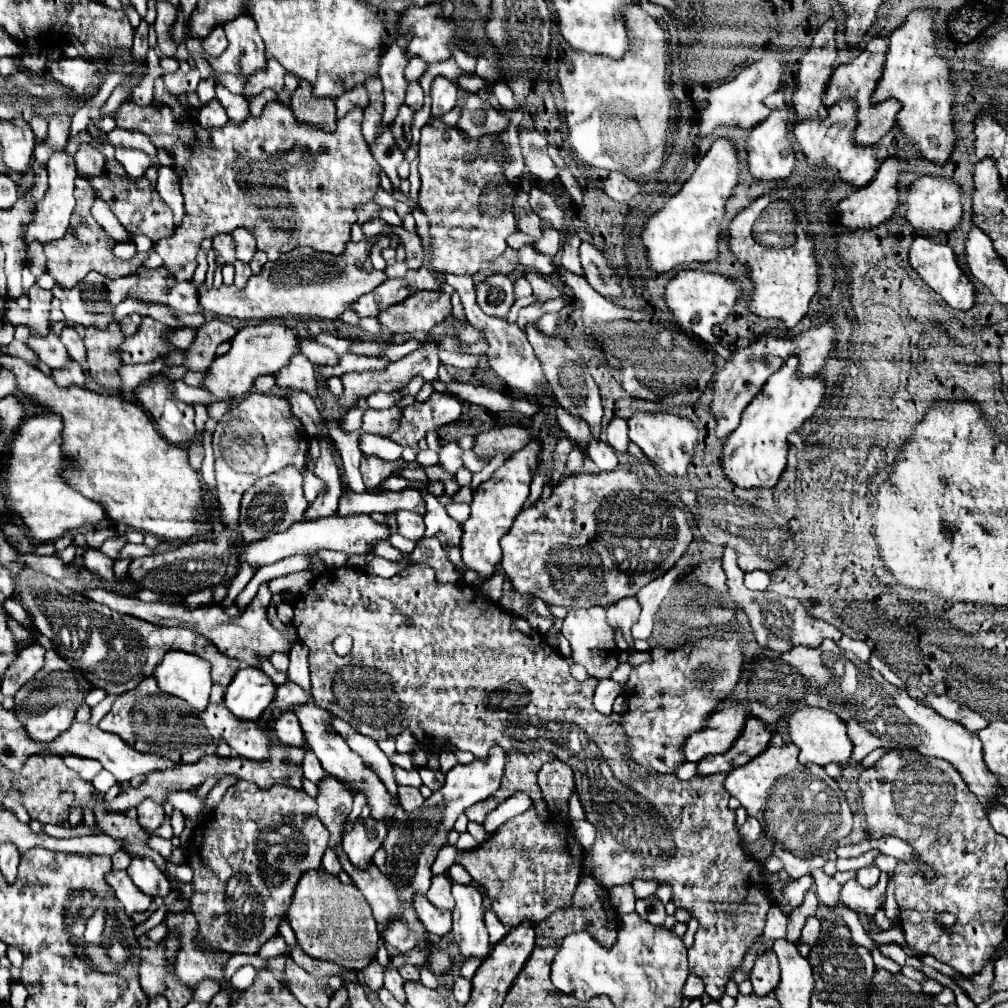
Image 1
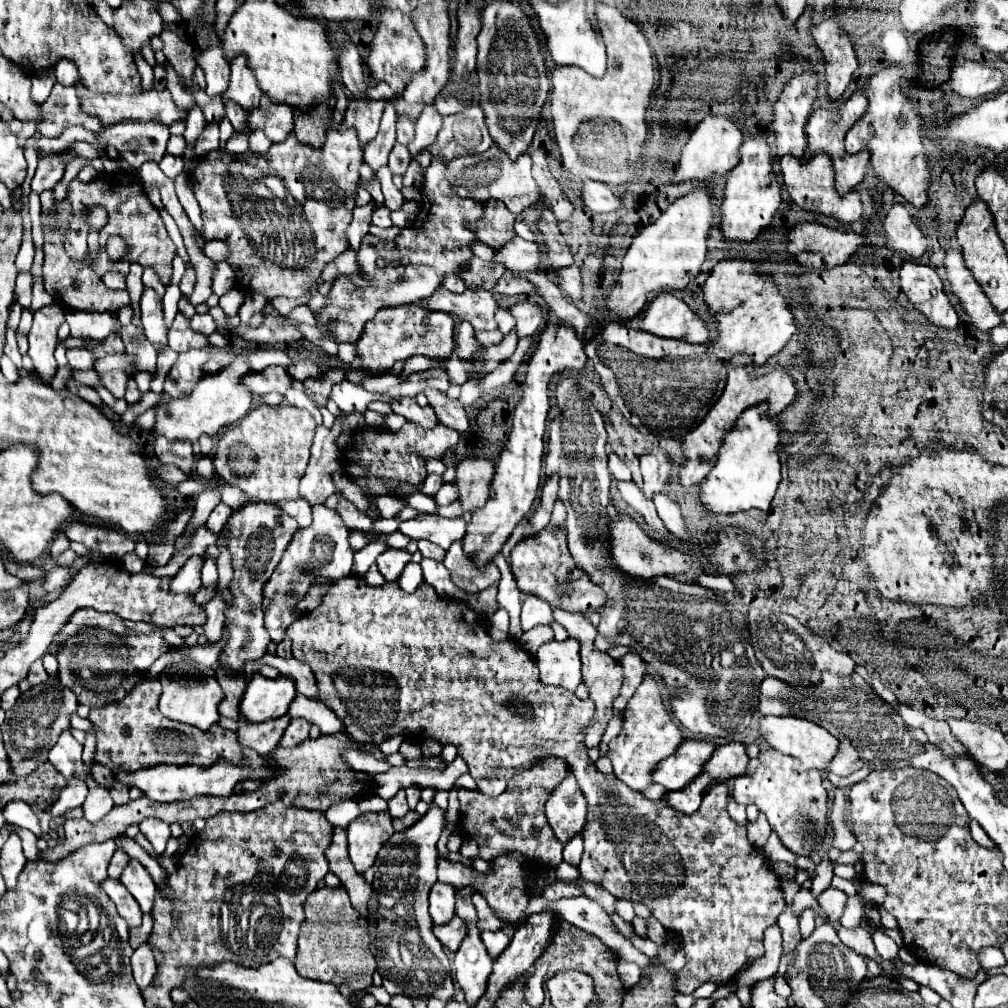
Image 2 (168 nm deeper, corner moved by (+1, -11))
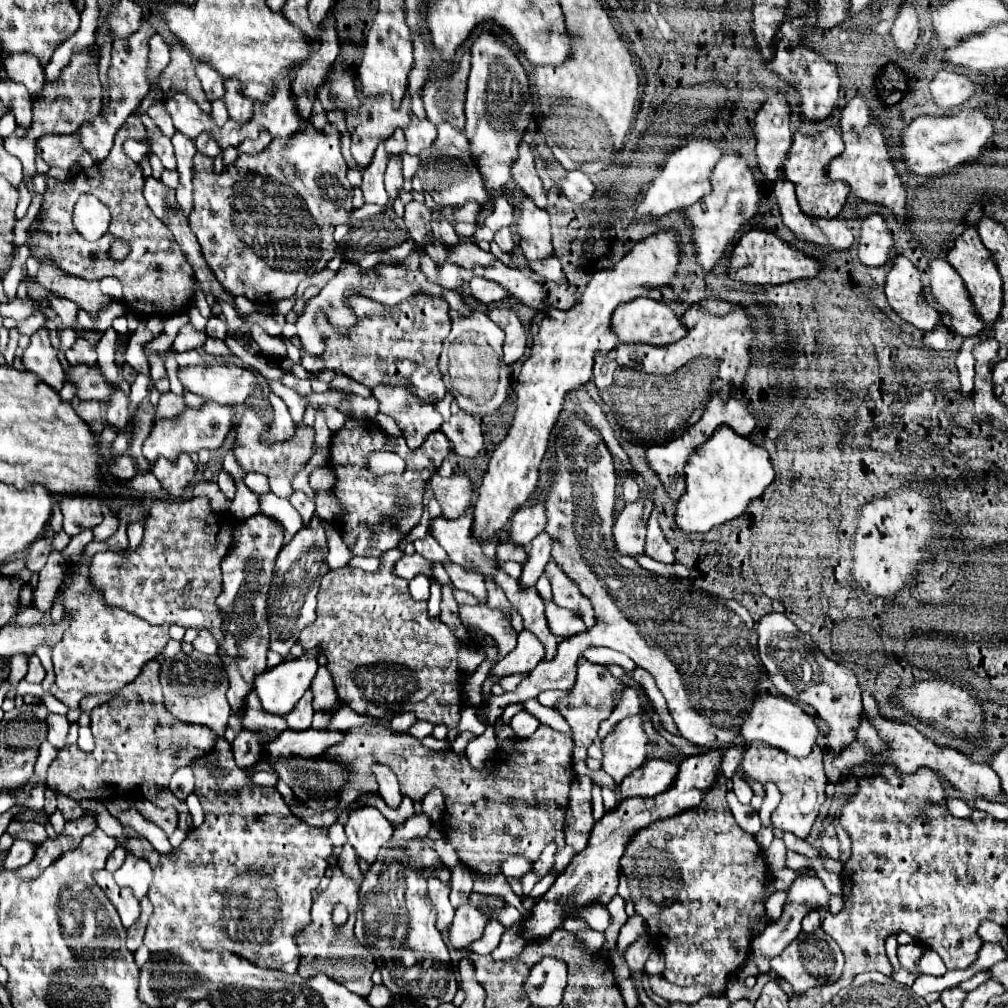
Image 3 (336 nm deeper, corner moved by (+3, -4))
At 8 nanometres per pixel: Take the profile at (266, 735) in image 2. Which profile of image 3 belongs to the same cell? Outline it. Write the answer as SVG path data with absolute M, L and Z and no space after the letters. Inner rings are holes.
M244 727L240 729L240 733L232 741L232 753L234 753L238 767L254 765L254 761L258 761L258 757L262 755L262 745L258 745L258 743L262 739L264 739L264 733L256 733L256 731L250 731Z

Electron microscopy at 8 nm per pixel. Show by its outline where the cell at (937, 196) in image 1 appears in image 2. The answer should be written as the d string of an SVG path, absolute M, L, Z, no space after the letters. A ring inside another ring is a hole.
M894 204L884 218L886 248L894 252L904 252L912 258L920 258L926 252L926 236L916 226L914 218L908 216L906 208Z

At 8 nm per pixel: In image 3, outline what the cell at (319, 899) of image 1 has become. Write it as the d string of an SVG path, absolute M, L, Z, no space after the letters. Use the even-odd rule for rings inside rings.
M356 891L350 893L350 897L346 895L346 903L348 903L348 921L344 927L336 927L332 923L332 909L334 909L334 895L324 895L318 901L314 901L312 905L312 923L310 927L306 927L300 937L298 937L298 949L300 949L300 965L298 965L298 975L308 979L314 977L318 973L328 975L330 979L346 985L350 991L368 997L370 989L372 989L372 973L376 969L376 961L374 955L370 951L366 951L358 939L354 937L354 917L356 917L356 909L352 909L352 903L358 903L358 895Z

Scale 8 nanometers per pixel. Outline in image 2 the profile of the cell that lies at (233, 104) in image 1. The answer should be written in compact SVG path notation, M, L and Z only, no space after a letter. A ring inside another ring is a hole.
M232 134L232 140L226 142L226 152L232 156L240 156L244 152L248 152L248 136L246 134Z

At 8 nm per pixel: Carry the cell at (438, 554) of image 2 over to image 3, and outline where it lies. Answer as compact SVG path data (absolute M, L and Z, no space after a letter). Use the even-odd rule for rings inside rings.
M446 561L444 569L450 575L450 579L452 579L456 589L464 589L464 591L472 593L474 597L478 597L480 601L486 601L484 577L480 573L470 573L470 571L462 569L458 563L452 563L452 561Z

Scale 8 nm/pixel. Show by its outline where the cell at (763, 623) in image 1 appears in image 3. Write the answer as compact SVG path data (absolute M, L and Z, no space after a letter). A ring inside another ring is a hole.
M766 613L758 621L758 653L768 671L768 677L776 689L792 701L818 707L816 713L828 723L830 747L838 753L844 745L856 739L858 715L862 711L860 683L852 669L828 659L812 641L808 633L802 633L784 613Z

